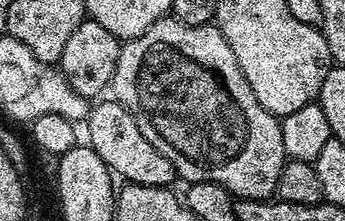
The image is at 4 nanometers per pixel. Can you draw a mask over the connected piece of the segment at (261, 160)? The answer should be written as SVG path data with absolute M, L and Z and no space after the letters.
M167 17L156 21L143 35L135 39L125 40L121 44L122 52L116 61L116 73L112 84L113 98L118 100L132 117L136 117L136 125L148 141L152 141L152 149L160 149L168 161L172 161L174 174L179 180L186 179L187 184L191 183L215 183L230 192L239 199L269 199L277 192L280 173L288 162L288 156L284 149L284 137L282 136L282 125L279 116L272 114L260 101L256 101L256 93L252 93L252 85L244 77L240 69L240 61L236 61L236 53L232 53L232 45L224 41L224 33L216 25L205 23L204 25L184 25L180 20Z

